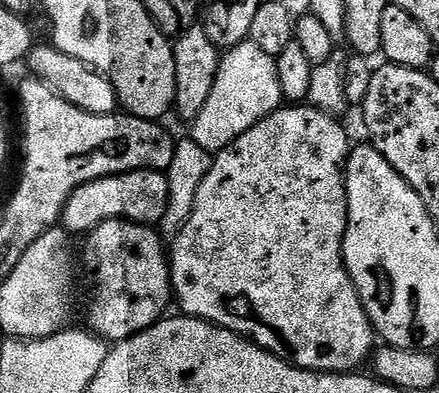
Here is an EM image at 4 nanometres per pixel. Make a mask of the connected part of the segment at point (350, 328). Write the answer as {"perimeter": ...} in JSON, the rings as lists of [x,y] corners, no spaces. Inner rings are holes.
{"perimeter":[[[296,103],[291,107],[275,109],[269,117],[262,119],[262,123],[250,127],[246,135],[234,139],[230,147],[213,156],[210,175],[206,175],[206,179],[202,179],[202,187],[198,187],[198,199],[194,199],[194,211],[190,211],[190,219],[186,219],[182,231],[170,245],[172,291],[175,300],[177,302],[180,300],[180,305],[184,308],[181,310],[187,316],[198,317],[211,325],[219,325],[221,329],[238,333],[256,345],[261,345],[275,357],[280,357],[291,365],[298,366],[299,369],[313,369],[315,373],[350,373],[359,370],[361,368],[359,365],[363,361],[365,364],[371,358],[378,341],[372,320],[366,315],[362,299],[350,279],[348,268],[344,266],[344,236],[348,226],[346,166],[350,144],[348,145],[347,131],[336,120],[333,114],[326,113],[323,109]]]}

